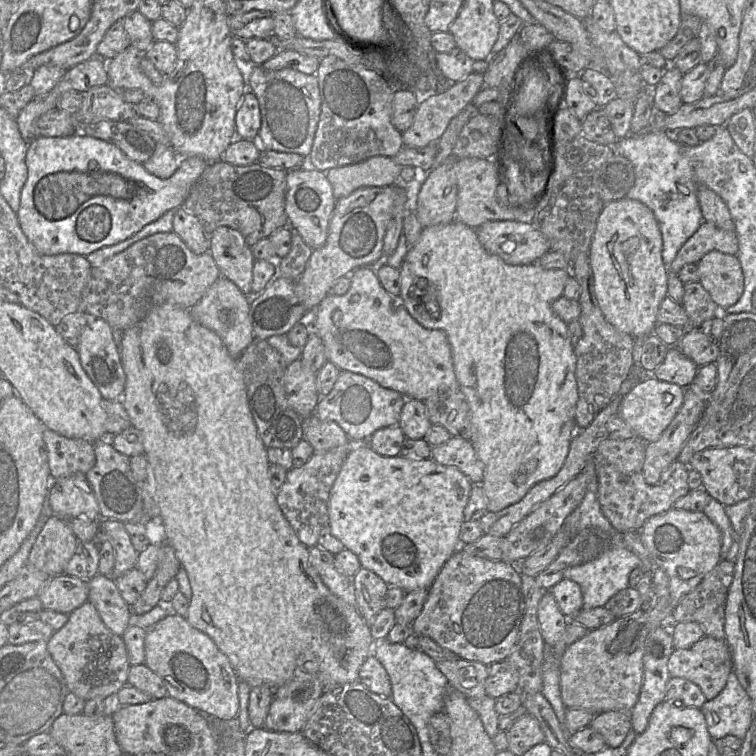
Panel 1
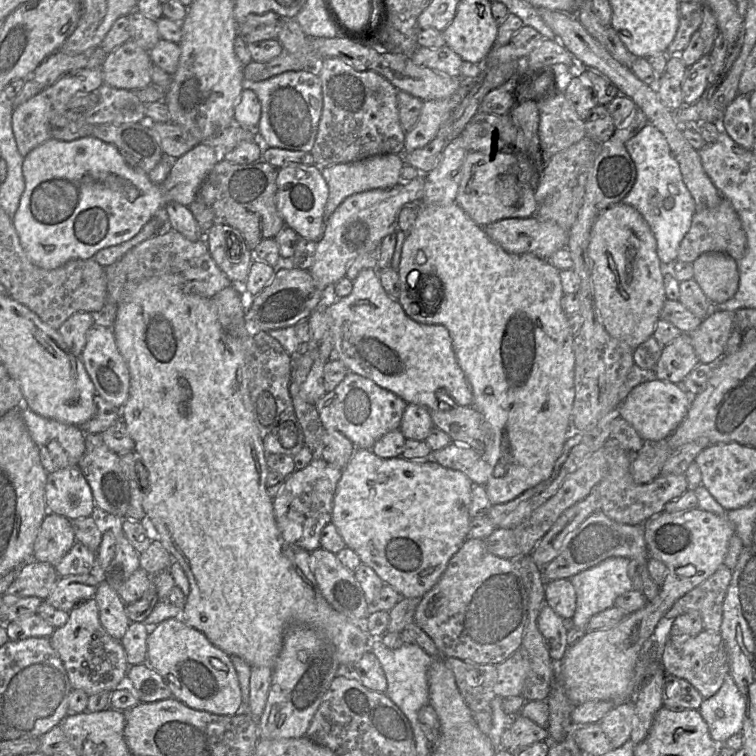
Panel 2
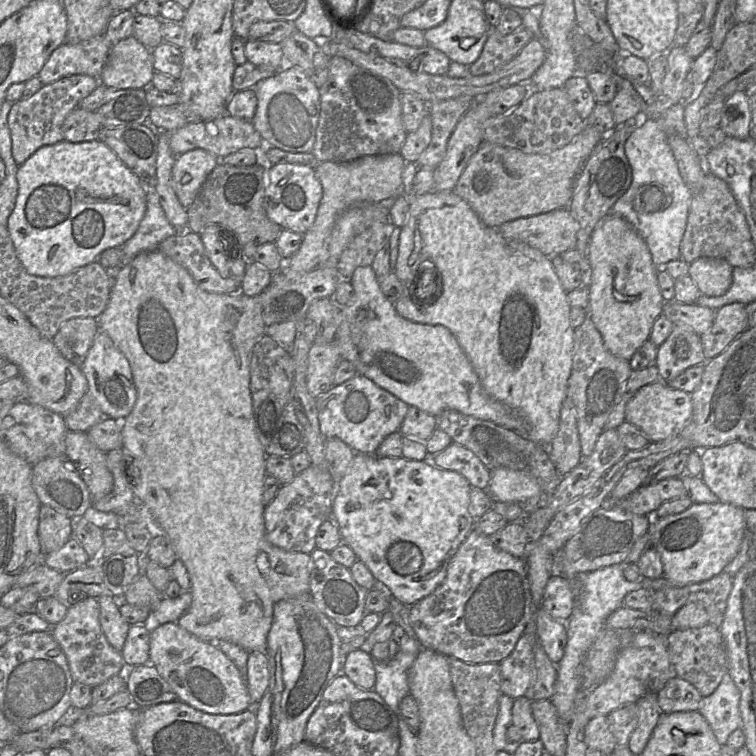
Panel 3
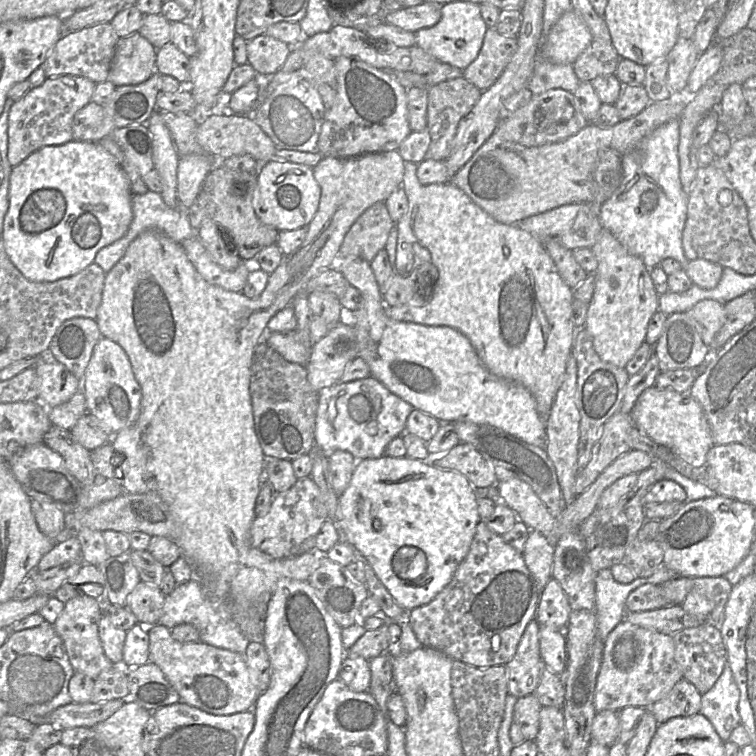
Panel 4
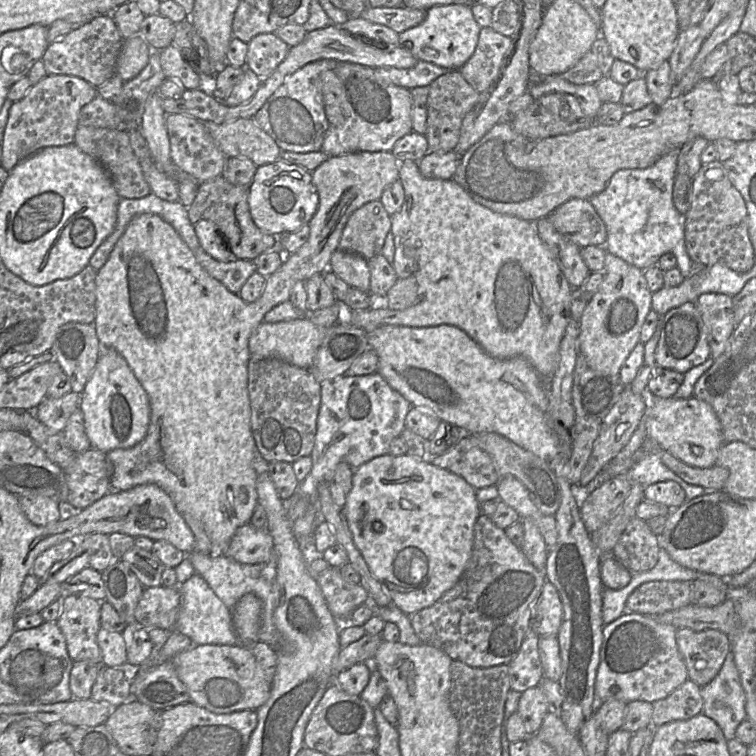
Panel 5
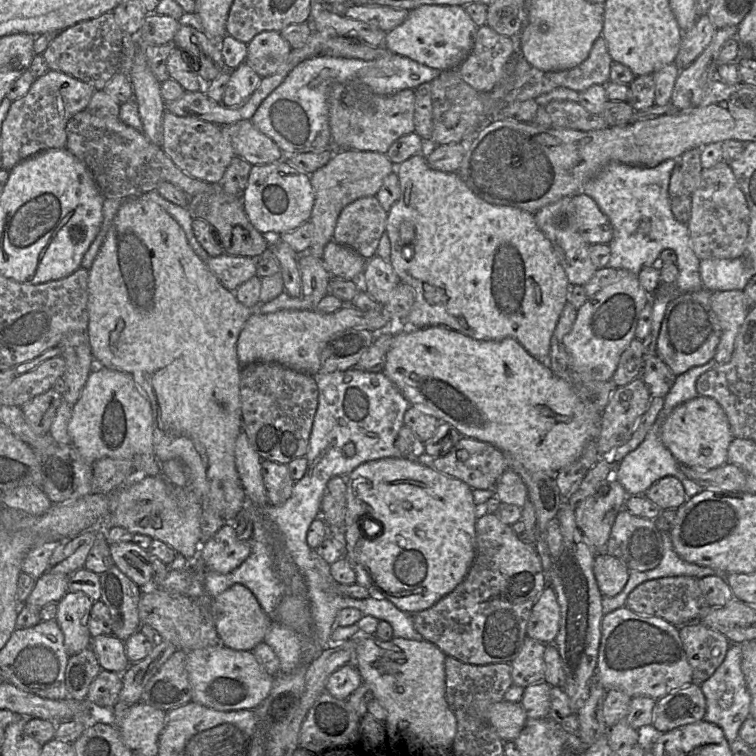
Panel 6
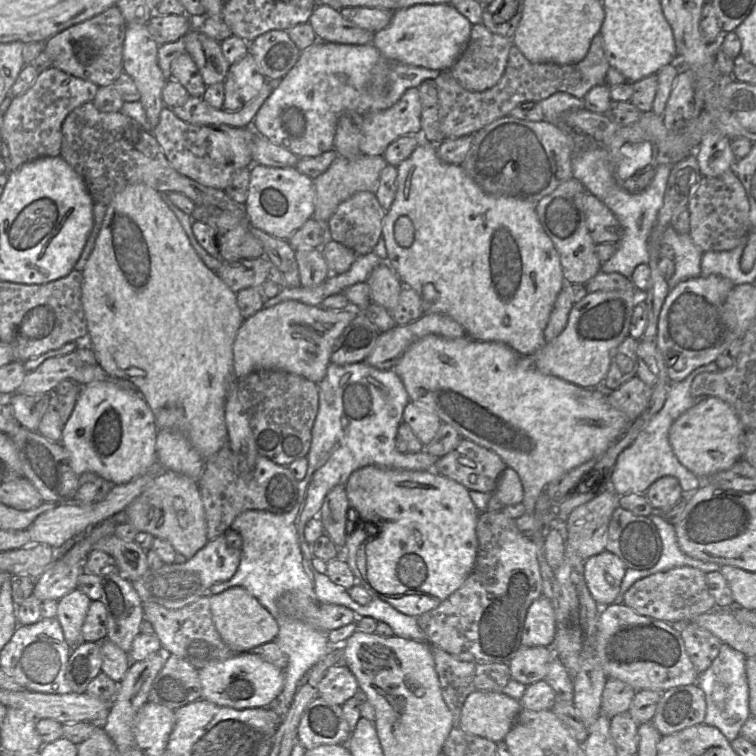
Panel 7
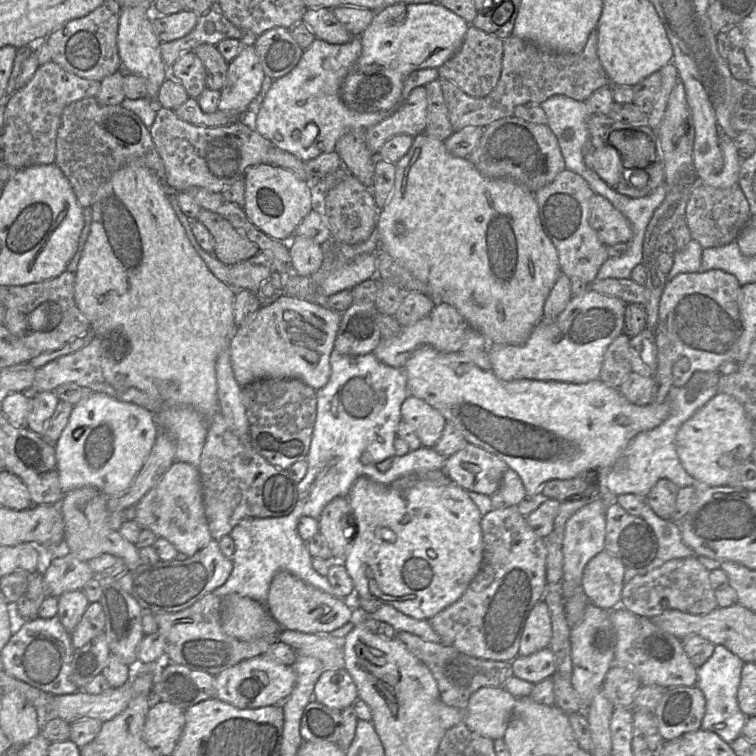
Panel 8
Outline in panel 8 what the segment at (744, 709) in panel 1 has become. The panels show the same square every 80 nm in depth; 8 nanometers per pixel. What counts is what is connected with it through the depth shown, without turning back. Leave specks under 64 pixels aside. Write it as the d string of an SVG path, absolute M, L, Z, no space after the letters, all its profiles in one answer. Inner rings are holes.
M715 645L711 657L697 668L696 686L703 692L706 700L705 715L700 728L719 735L729 745L742 735L747 716L740 710L737 693L744 661L722 645Z

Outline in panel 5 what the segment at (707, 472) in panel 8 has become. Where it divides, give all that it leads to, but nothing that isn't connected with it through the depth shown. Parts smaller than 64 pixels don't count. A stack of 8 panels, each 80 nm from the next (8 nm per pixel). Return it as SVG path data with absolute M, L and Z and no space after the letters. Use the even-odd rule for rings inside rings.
M693 396L686 399L648 397L643 423L649 438L694 467L708 468L715 465L719 448L725 443L720 421L712 406Z

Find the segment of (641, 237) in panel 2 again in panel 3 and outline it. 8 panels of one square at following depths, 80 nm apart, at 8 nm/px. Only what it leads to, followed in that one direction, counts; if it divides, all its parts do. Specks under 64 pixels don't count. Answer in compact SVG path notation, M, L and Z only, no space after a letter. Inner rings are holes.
M610 213L599 222L591 234L588 249L588 261L589 271L587 275L587 285L589 288L589 300L587 306L587 315L590 317L597 330L600 332L607 350L615 356L630 360L637 349L649 338L655 320L662 314L665 300L661 295L661 291L658 285L657 272L658 268L663 267L655 266L646 242L636 232L636 230L622 217Z

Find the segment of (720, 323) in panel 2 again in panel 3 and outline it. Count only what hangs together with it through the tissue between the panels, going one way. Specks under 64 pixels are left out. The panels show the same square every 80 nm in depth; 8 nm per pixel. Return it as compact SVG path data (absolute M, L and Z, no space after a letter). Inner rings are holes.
M734 302L716 310L711 328L700 335L705 359L711 360L722 353L747 328L745 304Z

